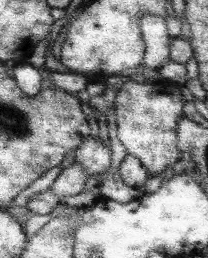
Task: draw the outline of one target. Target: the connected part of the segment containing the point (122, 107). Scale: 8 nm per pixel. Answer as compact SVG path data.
M131 80L121 86L117 94L115 120L119 126L119 142L151 176L161 174L167 166L173 166L179 160L179 120L183 118L183 98L185 96L181 94L165 92L159 84L137 84Z

